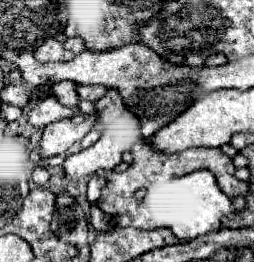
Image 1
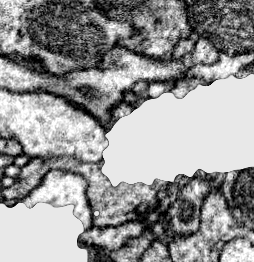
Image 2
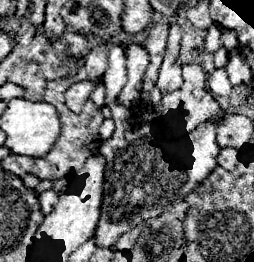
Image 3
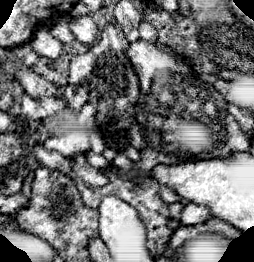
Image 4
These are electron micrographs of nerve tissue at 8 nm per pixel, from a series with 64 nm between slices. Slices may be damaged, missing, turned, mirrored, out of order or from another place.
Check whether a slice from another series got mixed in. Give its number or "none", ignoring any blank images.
none

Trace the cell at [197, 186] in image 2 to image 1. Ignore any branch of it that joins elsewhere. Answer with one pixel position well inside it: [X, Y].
[70, 225]

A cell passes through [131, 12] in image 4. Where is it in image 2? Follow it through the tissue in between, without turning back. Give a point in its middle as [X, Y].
[202, 52]

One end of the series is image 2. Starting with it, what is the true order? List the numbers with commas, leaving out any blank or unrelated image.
2, 1, 3, 4

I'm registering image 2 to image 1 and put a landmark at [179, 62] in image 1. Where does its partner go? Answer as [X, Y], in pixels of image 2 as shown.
[77, 62]

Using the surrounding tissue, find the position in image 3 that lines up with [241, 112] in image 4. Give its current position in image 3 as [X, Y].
[142, 233]

